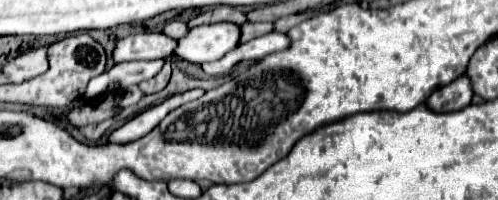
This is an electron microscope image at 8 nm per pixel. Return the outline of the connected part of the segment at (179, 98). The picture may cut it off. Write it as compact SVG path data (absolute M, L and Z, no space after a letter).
M185 91L185 93L179 93L179 95L173 95L169 99L165 99L161 105L155 105L147 111L143 111L141 115L137 115L135 119L127 121L123 127L115 129L111 135L109 135L109 143L131 143L131 141L137 141L141 139L143 135L151 133L151 129L155 129L163 117L181 107L183 103L187 101L193 101L193 99L199 99L203 95L203 91Z

